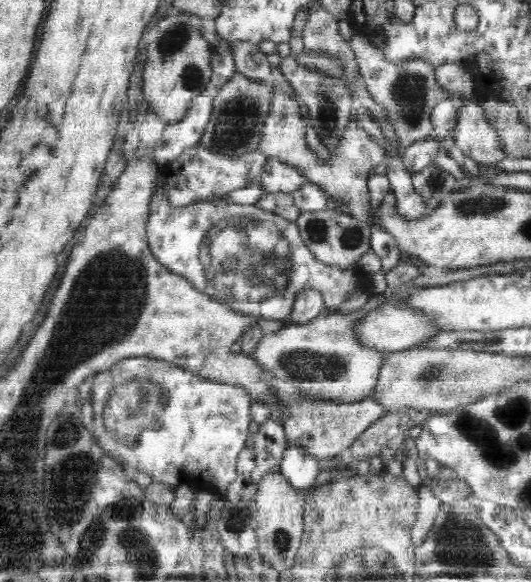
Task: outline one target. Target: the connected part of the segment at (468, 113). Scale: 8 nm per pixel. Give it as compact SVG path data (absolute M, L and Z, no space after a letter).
M477 101L463 102L457 116L457 126L452 134L453 141L457 143L461 152L480 165L493 165L507 158L497 133L493 132L486 118L484 108Z

